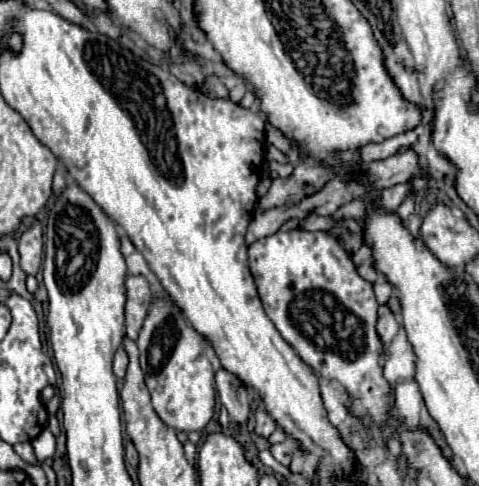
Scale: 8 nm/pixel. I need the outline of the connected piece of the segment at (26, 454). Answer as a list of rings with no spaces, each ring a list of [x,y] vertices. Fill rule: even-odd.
[[[23,442],[23,444],[15,444],[13,446],[15,452],[27,462],[27,464],[39,464],[39,460],[35,458],[35,452],[33,452],[33,446],[29,442]]]

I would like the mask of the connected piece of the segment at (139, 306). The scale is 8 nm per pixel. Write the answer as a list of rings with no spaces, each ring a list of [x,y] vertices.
[[[129,276],[125,280],[125,332],[127,338],[137,340],[137,334],[143,326],[143,320],[147,316],[147,306],[151,302],[151,290],[145,276]]]

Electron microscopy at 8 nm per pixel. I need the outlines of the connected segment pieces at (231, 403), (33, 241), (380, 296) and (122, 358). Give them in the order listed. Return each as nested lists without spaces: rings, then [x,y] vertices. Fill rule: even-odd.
[[[223,368],[215,374],[215,382],[217,382],[217,392],[221,398],[221,404],[227,408],[229,418],[239,426],[245,424],[247,416],[249,416],[247,388],[243,388],[241,382]]]
[[[35,222],[19,238],[19,254],[21,254],[21,270],[35,276],[41,268],[41,258],[43,258],[43,240],[39,222]]]
[[[377,278],[377,282],[375,282],[373,286],[375,286],[375,296],[377,296],[377,302],[379,302],[379,304],[385,304],[385,302],[389,300],[389,296],[391,296],[393,286],[391,286],[385,278]]]
[[[119,346],[117,354],[115,354],[115,360],[113,360],[113,372],[115,372],[117,378],[123,378],[125,370],[127,370],[127,352],[125,352],[123,346]]]

